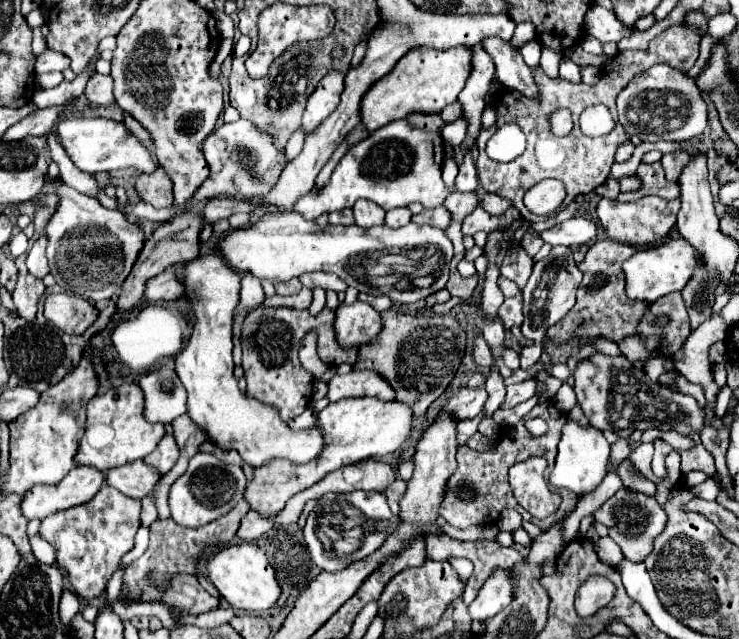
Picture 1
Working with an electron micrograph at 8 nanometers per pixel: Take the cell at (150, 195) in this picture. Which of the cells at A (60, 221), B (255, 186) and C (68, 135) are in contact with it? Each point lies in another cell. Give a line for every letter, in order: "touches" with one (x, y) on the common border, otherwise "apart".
A: apart
B: touches (152, 205)
C: touches (148, 172)

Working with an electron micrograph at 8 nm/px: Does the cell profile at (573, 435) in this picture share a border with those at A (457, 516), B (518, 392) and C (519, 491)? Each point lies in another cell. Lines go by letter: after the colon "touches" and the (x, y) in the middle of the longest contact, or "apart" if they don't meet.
A: touches (557, 446)
B: apart
C: touches (551, 485)

